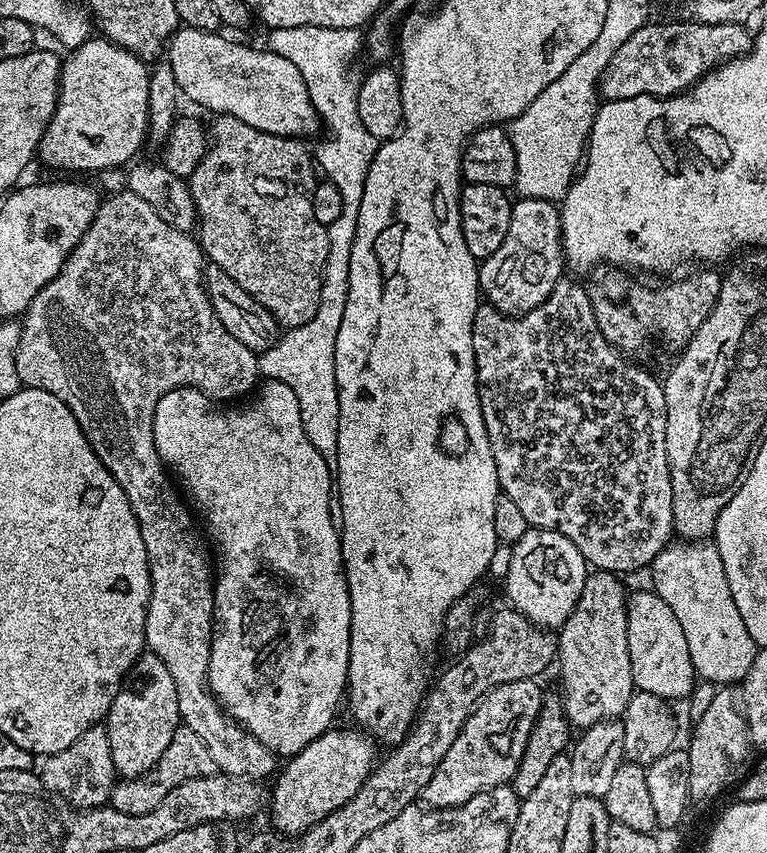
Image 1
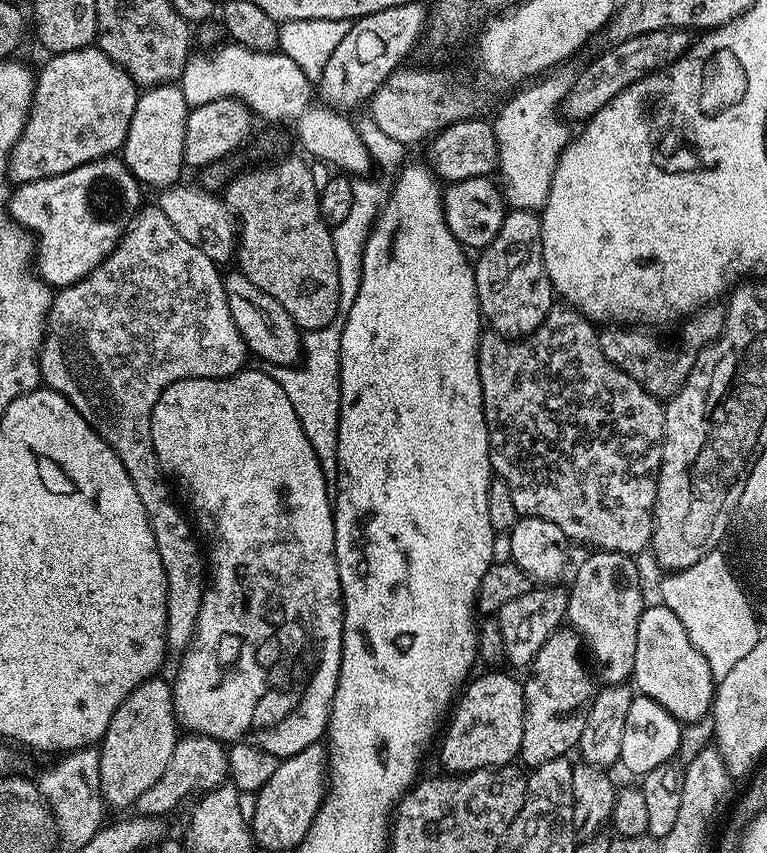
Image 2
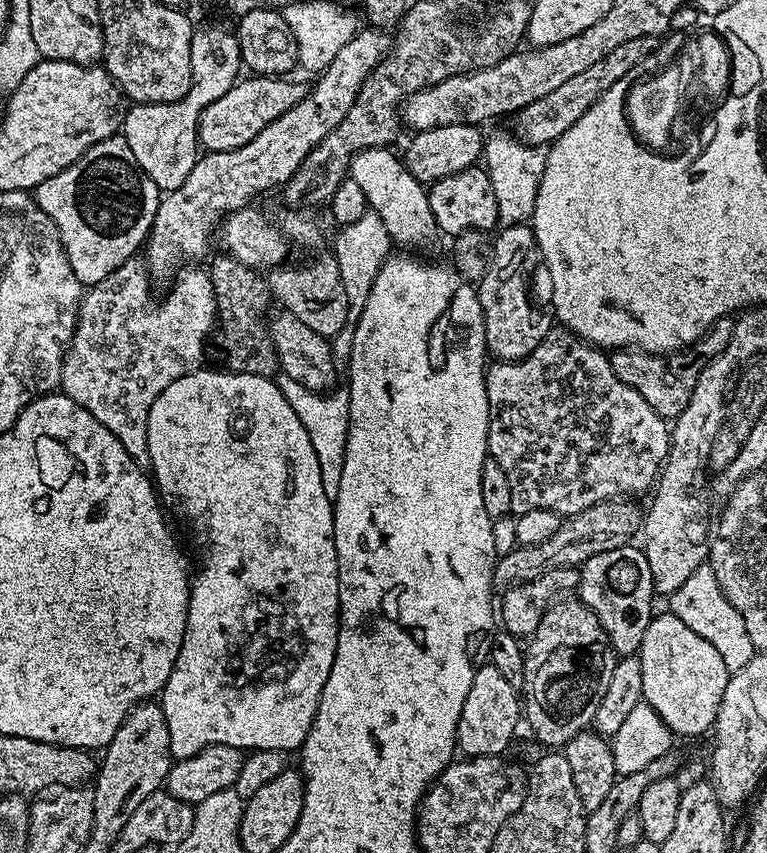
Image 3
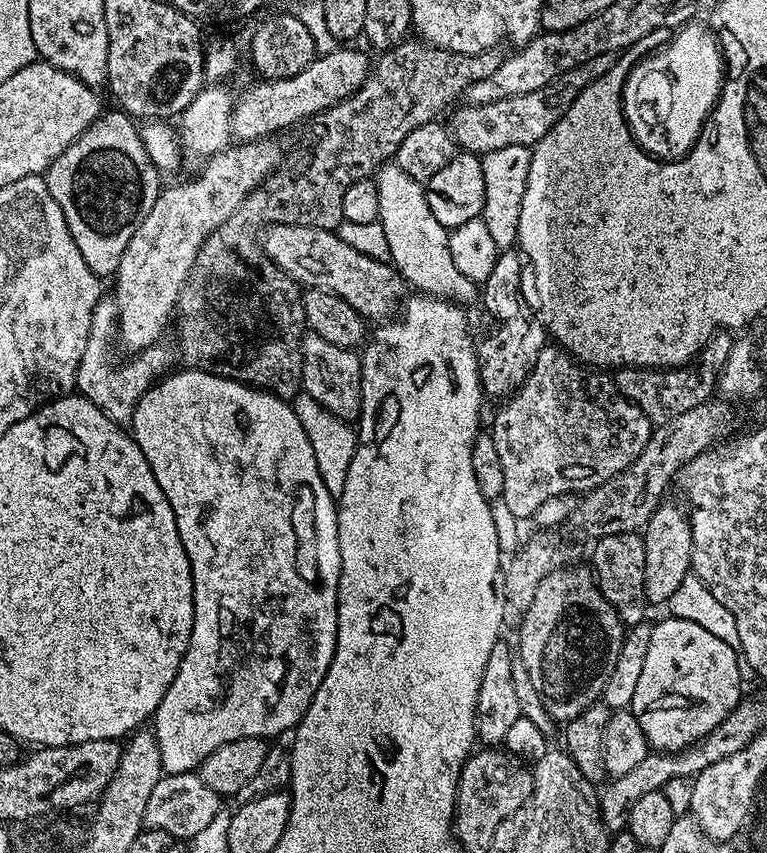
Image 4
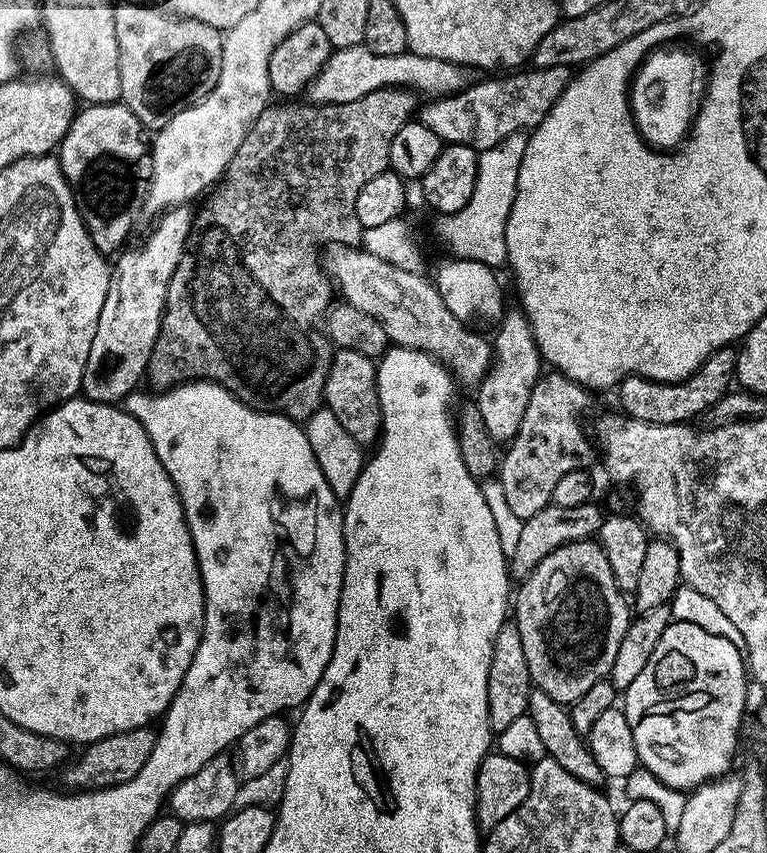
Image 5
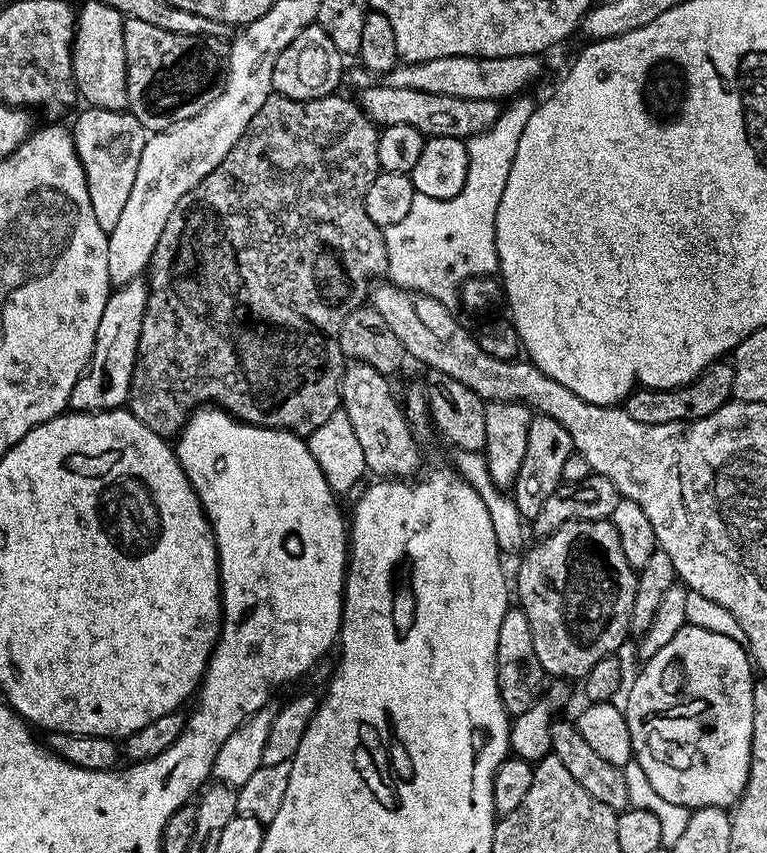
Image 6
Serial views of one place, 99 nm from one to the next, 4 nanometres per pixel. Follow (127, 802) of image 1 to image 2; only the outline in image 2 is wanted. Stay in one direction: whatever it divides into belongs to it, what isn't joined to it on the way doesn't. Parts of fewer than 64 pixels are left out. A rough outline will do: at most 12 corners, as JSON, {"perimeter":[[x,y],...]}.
{"perimeter":[[184,734],[162,778],[136,800],[164,818],[228,779],[228,748]]}

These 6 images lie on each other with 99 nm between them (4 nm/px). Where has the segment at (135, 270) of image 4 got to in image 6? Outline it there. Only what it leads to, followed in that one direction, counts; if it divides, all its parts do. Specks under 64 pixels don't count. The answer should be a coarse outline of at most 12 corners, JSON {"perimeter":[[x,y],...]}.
{"perimeter":[[148,285],[109,295],[71,411],[127,405]]}

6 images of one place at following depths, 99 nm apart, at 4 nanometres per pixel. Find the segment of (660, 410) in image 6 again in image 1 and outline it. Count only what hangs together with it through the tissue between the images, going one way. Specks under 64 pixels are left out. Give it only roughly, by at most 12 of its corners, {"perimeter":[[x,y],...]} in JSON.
{"perimeter":[[696,268],[665,288],[624,270],[587,281],[602,338],[628,358],[683,352],[722,279]]}

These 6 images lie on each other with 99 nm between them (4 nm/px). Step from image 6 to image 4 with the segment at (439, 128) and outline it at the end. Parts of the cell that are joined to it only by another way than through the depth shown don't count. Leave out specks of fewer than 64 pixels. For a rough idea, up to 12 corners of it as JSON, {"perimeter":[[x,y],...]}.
{"perimeter":[[611,52],[542,90],[452,116],[452,139],[477,154],[534,146],[616,64]]}

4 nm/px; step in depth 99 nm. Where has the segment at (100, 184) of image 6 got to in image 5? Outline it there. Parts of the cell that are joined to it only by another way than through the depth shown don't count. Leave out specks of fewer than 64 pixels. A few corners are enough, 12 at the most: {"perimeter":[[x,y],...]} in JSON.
{"perimeter":[[123,102],[77,111],[62,174],[99,252],[119,253],[152,176]]}

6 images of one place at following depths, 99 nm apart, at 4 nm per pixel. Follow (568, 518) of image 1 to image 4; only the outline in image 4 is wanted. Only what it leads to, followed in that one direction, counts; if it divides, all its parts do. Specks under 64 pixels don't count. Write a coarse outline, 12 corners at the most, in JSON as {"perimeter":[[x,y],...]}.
{"perimeter":[[546,346],[496,412],[502,499],[626,470],[651,420],[607,371]]}

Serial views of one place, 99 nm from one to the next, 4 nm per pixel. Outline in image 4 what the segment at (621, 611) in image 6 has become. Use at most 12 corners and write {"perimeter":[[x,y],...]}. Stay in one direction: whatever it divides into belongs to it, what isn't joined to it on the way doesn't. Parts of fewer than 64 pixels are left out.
{"perimeter":[[588,566],[538,582],[518,655],[553,721],[603,697],[626,625]]}

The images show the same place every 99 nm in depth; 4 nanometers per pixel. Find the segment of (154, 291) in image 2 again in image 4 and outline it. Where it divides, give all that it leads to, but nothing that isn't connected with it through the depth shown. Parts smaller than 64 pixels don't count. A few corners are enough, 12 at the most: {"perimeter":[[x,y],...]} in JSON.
{"perimeter":[[120,311],[92,315],[75,391],[115,424],[169,375],[174,352],[157,342],[116,360]]}

